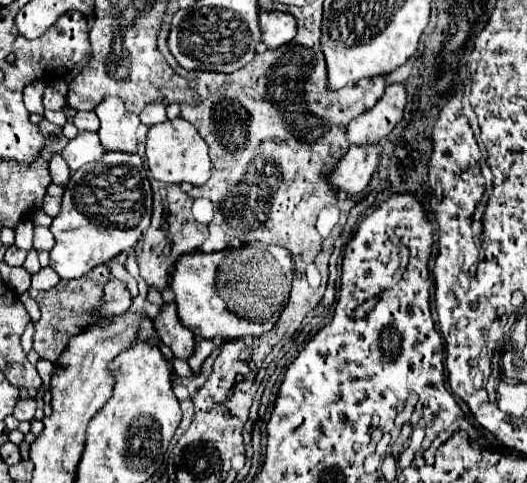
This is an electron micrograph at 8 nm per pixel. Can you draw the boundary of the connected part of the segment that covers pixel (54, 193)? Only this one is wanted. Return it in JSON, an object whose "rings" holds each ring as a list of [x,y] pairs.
{"rings":[[[50,184],[48,186],[48,194],[44,196],[44,204],[42,204],[42,210],[48,214],[48,216],[56,216],[62,208],[62,188],[56,186],[56,184]]]}

